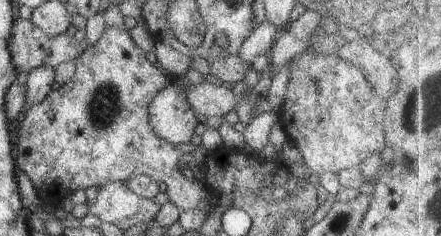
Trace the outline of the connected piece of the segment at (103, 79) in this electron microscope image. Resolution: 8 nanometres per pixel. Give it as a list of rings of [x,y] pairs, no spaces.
[[[106,27],[101,38],[95,44],[84,46],[75,59],[76,73],[70,83],[63,83],[58,90],[47,94],[43,102],[29,108],[17,125],[16,166],[31,179],[38,197],[47,205],[59,207],[62,200],[77,189],[100,187],[109,181],[125,183],[133,175],[147,175],[163,187],[169,202],[176,204],[181,212],[201,209],[206,213],[205,204],[213,196],[200,180],[188,180],[179,169],[179,158],[185,154],[187,143],[174,145],[163,140],[148,121],[150,102],[173,79],[154,66],[145,54],[128,31]]]

